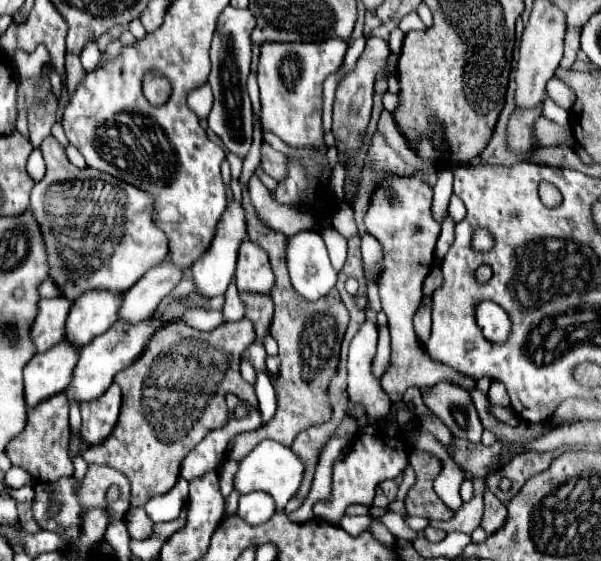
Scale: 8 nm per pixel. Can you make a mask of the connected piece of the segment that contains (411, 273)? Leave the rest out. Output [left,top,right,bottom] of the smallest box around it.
[364,178,474,402]

